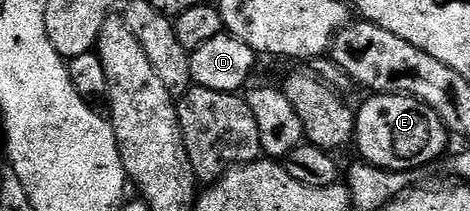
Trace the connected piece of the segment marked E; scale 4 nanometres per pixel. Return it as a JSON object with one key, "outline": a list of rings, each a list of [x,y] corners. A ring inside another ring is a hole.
{"outline":[[[374,94],[367,98],[362,107],[357,107],[354,120],[354,142],[362,153],[361,161],[385,170],[415,172],[445,152],[448,131],[428,104],[406,94]]]}

